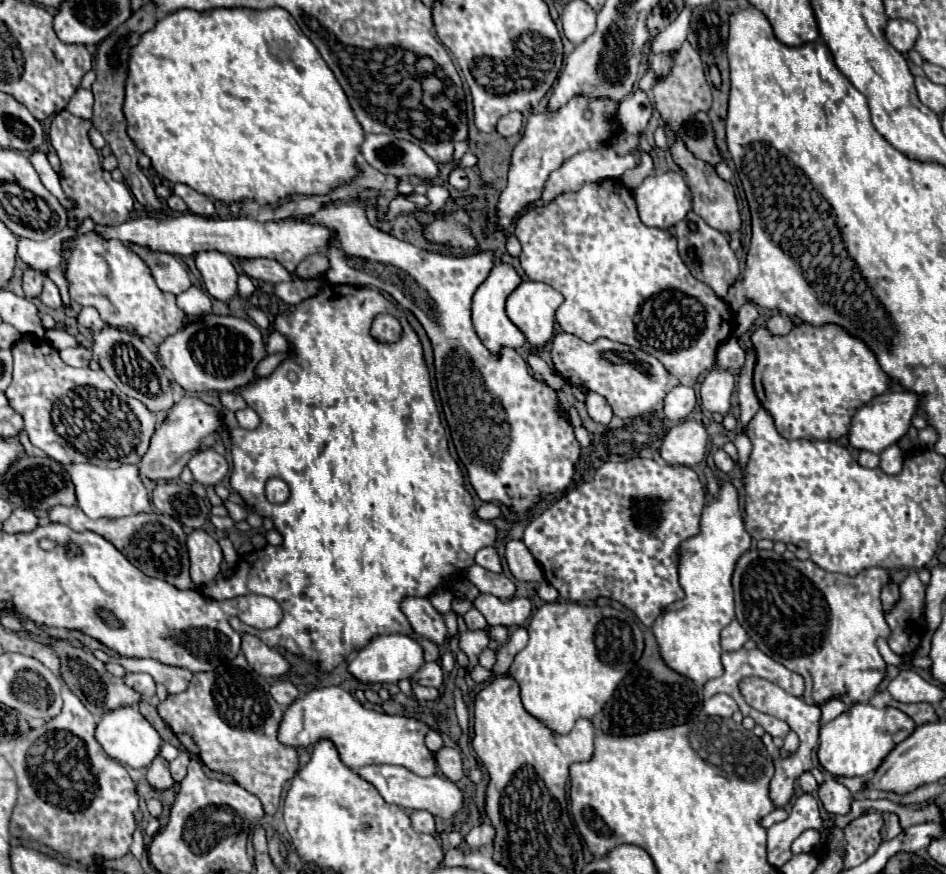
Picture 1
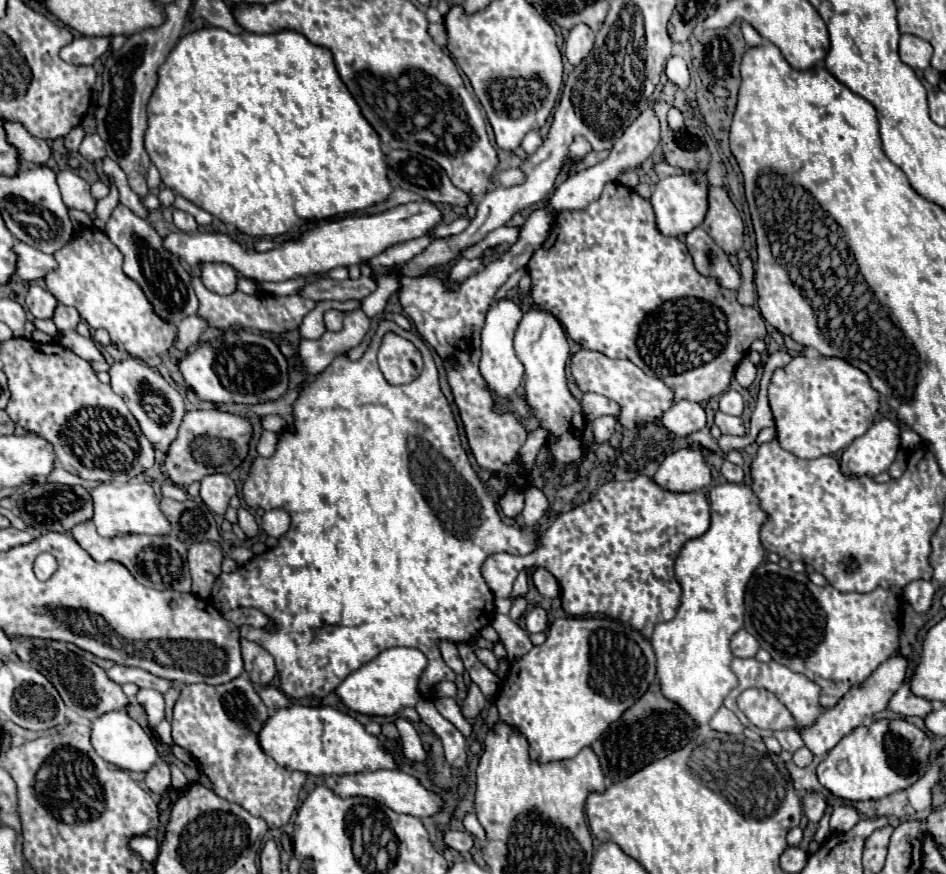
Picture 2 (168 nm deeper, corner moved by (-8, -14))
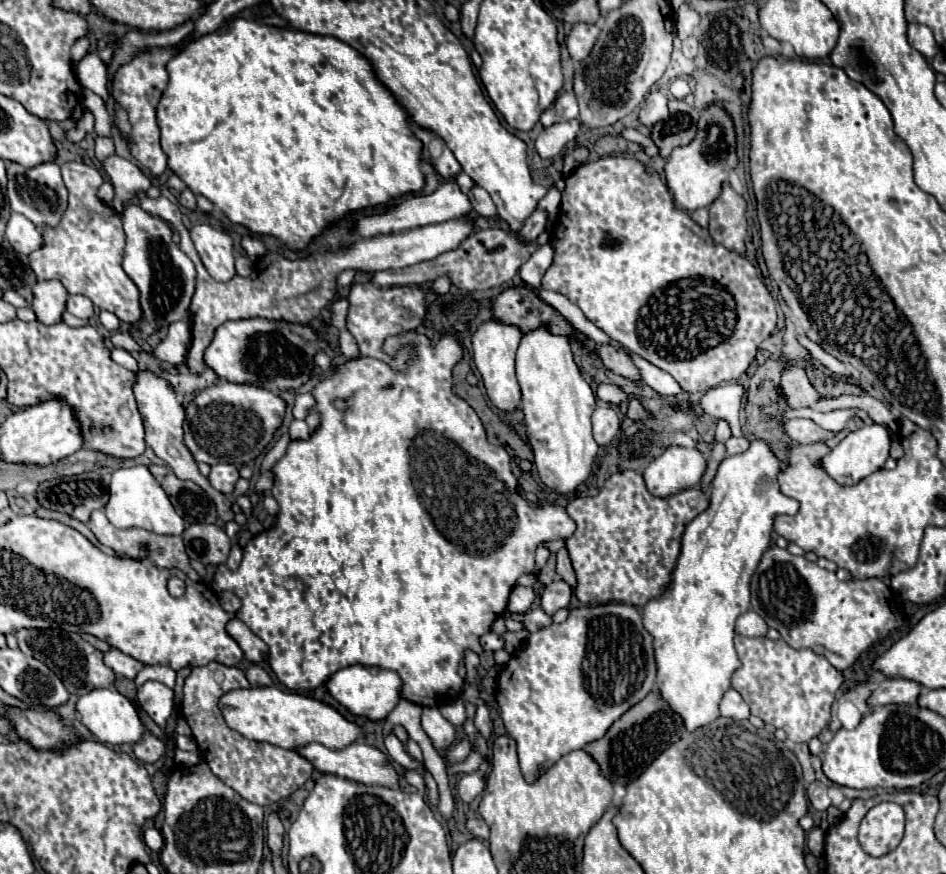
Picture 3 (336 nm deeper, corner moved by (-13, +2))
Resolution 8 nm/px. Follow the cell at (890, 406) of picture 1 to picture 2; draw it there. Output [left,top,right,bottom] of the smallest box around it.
[840,418,900,476]

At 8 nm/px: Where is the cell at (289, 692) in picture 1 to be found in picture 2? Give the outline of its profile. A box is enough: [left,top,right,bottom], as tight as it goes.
[258,686,290,710]

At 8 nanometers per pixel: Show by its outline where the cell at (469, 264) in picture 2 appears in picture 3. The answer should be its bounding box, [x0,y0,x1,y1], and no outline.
[347,274,451,358]

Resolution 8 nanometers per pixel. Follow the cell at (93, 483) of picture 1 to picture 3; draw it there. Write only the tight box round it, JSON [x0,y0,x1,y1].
[105,464,185,534]

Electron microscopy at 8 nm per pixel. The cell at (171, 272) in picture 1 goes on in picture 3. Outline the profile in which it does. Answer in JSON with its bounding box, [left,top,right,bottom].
[121,204,197,332]

